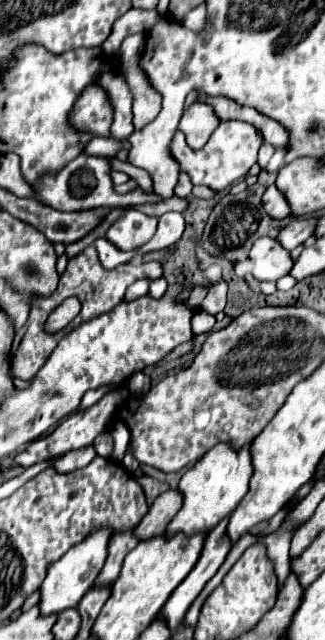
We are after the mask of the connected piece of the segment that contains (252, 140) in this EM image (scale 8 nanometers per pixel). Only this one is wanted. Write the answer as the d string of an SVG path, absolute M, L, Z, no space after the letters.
M222 121L220 127L212 133L210 141L198 151L188 147L182 131L176 131L176 137L172 137L170 153L180 165L180 171L186 173L194 185L208 185L216 191L226 191L238 179L242 179L248 173L248 169L256 163L260 145L262 143L256 135L256 129L252 129L252 125L248 125L246 121Z

